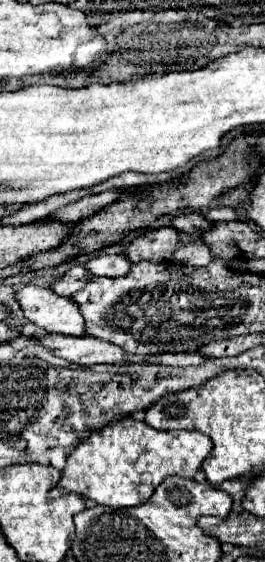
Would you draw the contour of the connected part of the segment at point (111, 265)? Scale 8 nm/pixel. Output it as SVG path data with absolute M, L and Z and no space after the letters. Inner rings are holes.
M102 255L102 257L92 257L86 265L86 271L90 271L92 275L104 275L104 277L120 277L128 273L128 267L132 267L132 263L128 263L128 259L124 259L124 255Z

